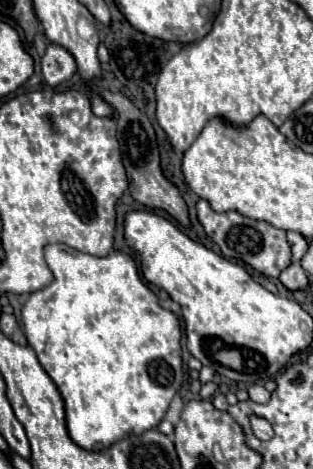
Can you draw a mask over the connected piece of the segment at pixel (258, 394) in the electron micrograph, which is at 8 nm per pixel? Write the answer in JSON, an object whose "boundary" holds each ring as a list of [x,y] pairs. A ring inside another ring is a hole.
{"boundary":[[[261,385],[249,387],[249,399],[251,401],[255,401],[255,403],[267,403],[269,397],[271,397],[271,393],[265,387],[261,387]]]}

